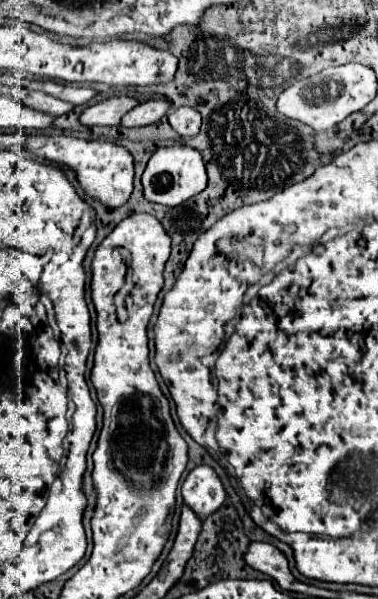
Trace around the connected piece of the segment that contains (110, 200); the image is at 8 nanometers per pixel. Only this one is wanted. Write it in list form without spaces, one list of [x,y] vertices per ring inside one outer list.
[[[32,135],[30,151],[34,155],[42,155],[50,161],[60,161],[72,167],[78,173],[84,191],[96,197],[98,201],[102,201],[110,209],[124,205],[132,193],[132,179],[134,179],[132,155],[122,145],[114,145],[110,141],[86,141],[86,139],[66,137],[66,135],[52,135],[52,137]]]

